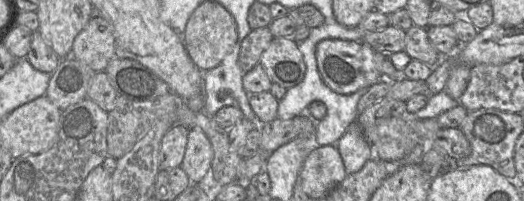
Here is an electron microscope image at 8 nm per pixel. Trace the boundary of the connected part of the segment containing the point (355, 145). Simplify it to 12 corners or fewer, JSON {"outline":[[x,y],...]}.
{"outline":[[358,123],[335,146],[347,174],[375,158]]}

